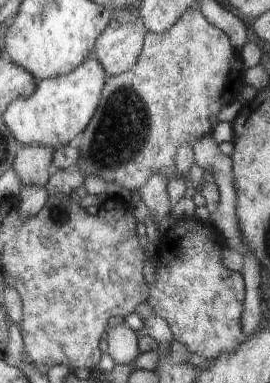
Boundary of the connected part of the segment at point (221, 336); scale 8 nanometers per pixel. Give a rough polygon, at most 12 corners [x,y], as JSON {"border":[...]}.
{"border":[[210,224],[161,237],[148,303],[189,353],[243,332],[245,283]]}

